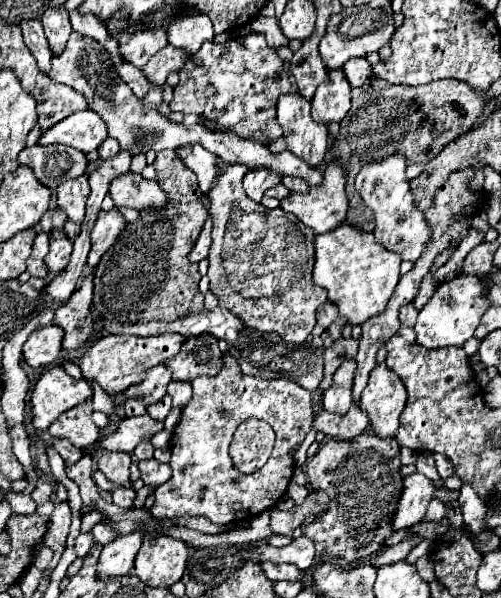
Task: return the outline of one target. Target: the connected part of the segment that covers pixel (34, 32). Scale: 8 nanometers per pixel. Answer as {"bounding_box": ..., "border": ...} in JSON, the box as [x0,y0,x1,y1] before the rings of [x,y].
{"bounding_box":[19,19,51,73],"border":[[[23,19],[19,21],[19,27],[23,31],[25,37],[25,45],[31,49],[33,57],[37,59],[37,65],[43,73],[49,71],[49,61],[51,61],[51,51],[49,51],[49,43],[43,35],[43,27],[39,19]]]}

